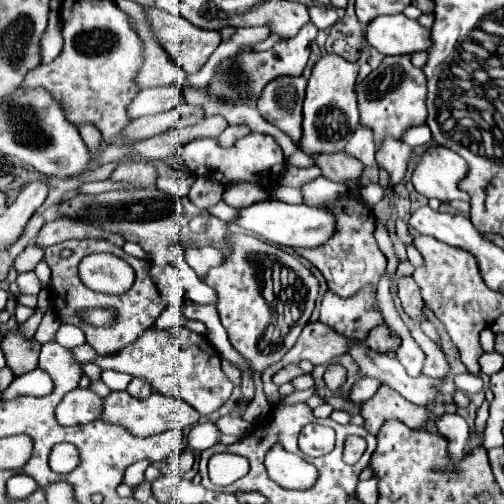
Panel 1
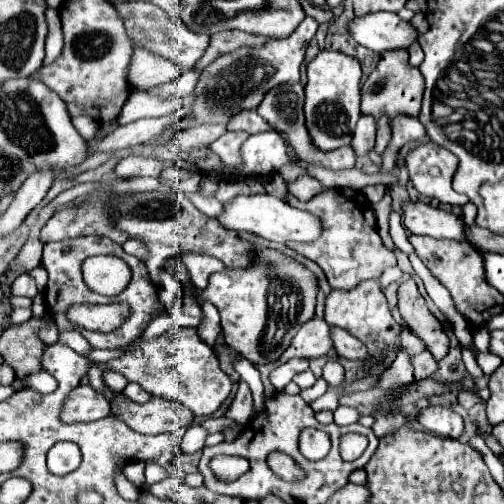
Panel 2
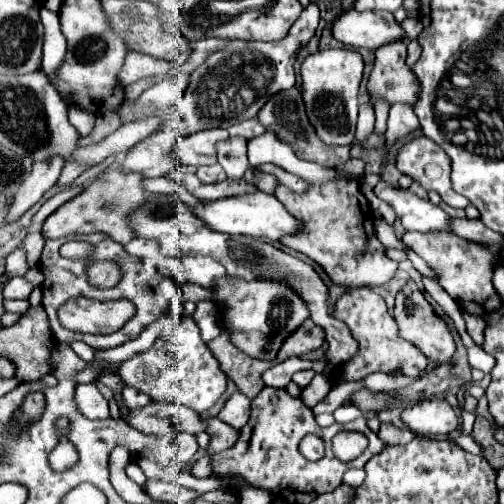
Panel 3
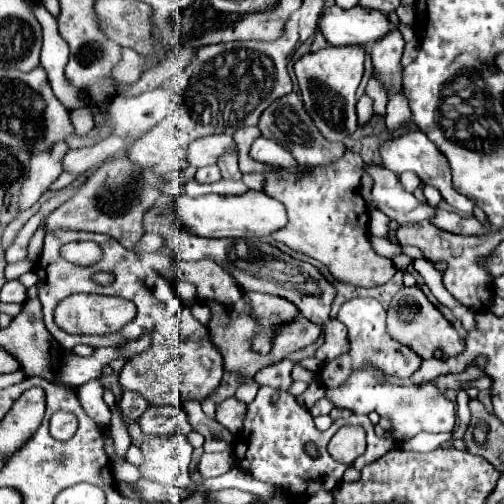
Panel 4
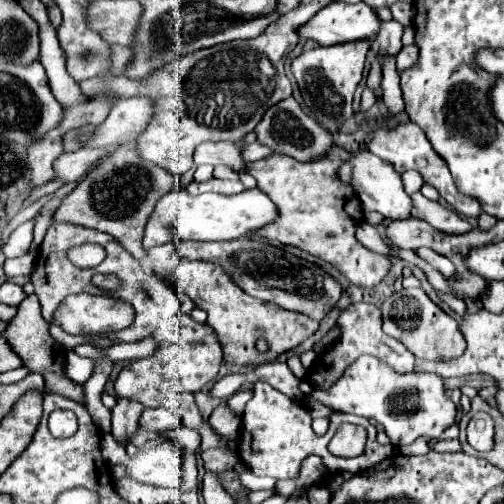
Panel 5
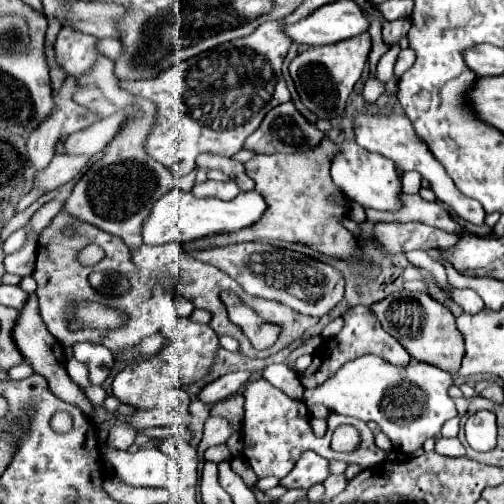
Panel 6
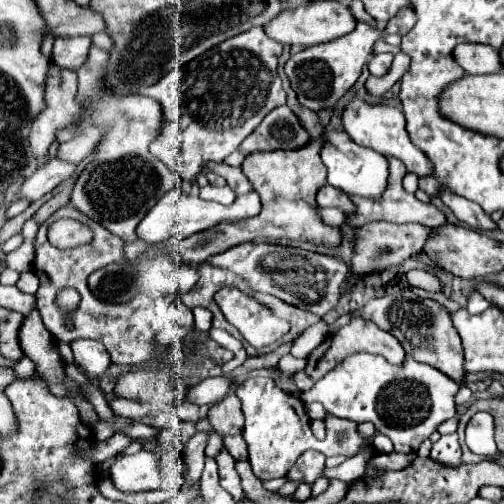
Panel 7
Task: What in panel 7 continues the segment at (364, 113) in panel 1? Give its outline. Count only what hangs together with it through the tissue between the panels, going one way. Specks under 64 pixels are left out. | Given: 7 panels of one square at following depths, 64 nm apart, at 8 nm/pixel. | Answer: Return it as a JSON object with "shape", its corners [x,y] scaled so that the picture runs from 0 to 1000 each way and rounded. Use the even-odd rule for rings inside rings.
{"shape":[[[817,8],[806,20],[794,20],[766,52],[766,67],[794,67],[802,71],[817,52],[825,48],[825,24],[817,16]]]}

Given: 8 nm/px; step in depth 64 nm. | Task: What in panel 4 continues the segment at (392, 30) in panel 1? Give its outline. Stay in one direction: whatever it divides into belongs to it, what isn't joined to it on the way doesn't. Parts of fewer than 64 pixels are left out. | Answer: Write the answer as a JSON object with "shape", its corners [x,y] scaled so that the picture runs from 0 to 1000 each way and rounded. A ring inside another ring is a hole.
{"shape":[[[667,8],[651,16],[627,48],[627,63],[639,67],[655,91],[738,87],[754,79],[770,56],[782,56],[782,48],[742,16],[702,12],[683,20]]]}

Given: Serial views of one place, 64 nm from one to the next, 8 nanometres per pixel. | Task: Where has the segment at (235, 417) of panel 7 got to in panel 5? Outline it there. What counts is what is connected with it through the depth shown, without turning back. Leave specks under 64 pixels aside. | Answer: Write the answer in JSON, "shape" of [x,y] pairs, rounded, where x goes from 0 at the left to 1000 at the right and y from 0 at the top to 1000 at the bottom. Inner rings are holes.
{"shape":[[[484,774],[484,778],[468,778],[464,786],[456,786],[444,802],[448,802],[456,813],[480,821],[480,813],[484,813],[484,806],[488,806],[492,794],[496,794],[496,774]]]}

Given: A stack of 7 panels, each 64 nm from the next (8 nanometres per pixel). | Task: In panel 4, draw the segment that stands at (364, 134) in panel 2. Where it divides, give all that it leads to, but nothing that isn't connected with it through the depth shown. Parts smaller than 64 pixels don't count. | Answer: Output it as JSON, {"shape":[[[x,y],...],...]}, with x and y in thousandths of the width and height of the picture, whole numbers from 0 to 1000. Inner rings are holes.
{"shape":[[[722,187],[722,190],[710,198],[706,218],[710,218],[710,238],[714,238],[714,246],[730,242],[734,230],[738,230],[738,222],[742,222],[742,218],[738,218],[738,194]]]}

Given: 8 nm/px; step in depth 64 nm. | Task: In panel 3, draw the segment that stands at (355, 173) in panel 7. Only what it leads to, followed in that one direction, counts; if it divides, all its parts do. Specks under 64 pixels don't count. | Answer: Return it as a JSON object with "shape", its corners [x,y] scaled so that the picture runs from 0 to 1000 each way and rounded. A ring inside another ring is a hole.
{"shape":[[[762,357],[746,365],[742,381],[754,397],[770,401],[782,413],[786,429],[794,433],[806,456],[833,456],[833,460],[893,456],[889,452],[893,429],[873,409],[861,409],[853,397],[841,397],[817,385],[813,377],[802,377],[790,365]]]}

